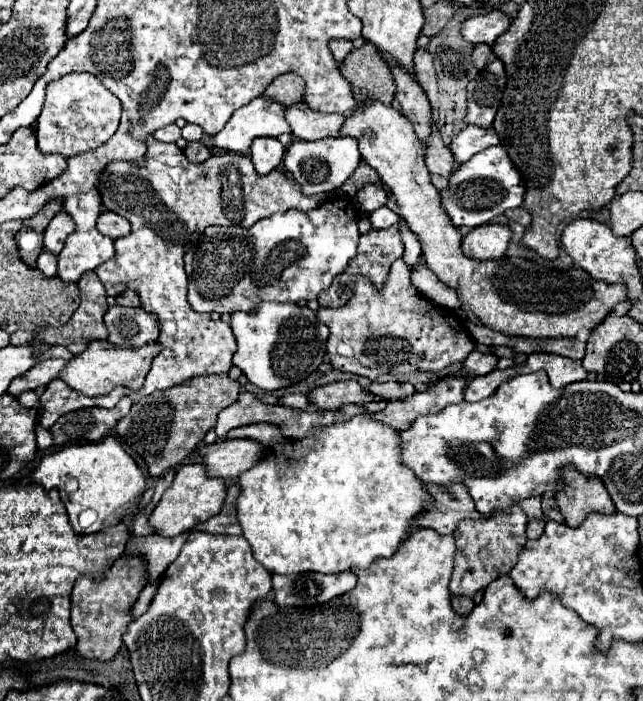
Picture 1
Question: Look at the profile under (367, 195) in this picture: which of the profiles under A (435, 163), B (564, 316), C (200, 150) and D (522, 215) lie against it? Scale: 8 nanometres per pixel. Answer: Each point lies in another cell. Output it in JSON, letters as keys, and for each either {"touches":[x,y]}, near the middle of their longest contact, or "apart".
{"A":"apart","B":{"touches":[387,191]},"C":"apart","D":"apart"}

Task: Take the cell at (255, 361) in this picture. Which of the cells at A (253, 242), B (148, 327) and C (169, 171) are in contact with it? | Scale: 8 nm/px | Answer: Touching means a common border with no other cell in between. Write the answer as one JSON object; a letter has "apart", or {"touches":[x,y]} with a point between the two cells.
{"A":{"touches":[261,304]},"B":"apart","C":{"touches":[234,341]}}

